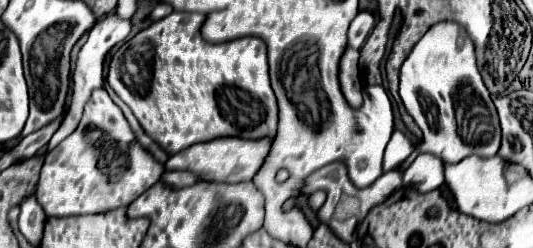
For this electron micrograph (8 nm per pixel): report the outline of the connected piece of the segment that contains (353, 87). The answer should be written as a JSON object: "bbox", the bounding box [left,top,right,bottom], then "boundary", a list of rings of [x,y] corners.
{"bbox":[340,48,362,108],"boundary":[[[348,48],[340,60],[342,68],[340,68],[340,82],[342,82],[342,90],[344,96],[348,100],[350,106],[358,108],[362,104],[362,94],[360,94],[360,72],[358,72],[358,58],[360,52],[354,48]]]}

